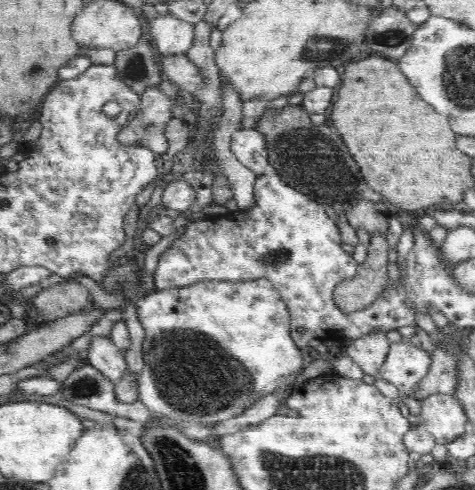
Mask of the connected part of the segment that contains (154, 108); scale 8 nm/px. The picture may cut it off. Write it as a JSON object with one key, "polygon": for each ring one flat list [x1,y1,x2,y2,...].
{"polygon":[[159,86,146,87,141,94,139,116,129,121,118,141,125,146,143,145,155,153,165,154,168,149,165,130,174,104]]}

